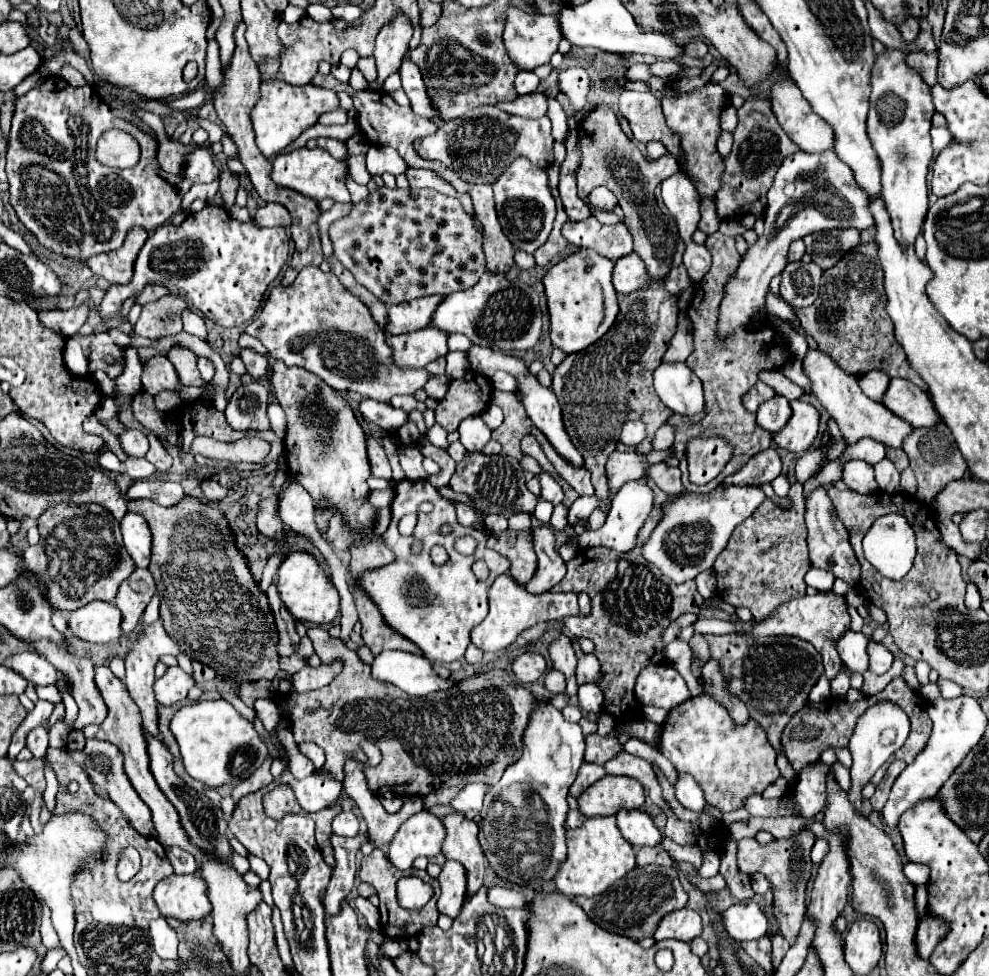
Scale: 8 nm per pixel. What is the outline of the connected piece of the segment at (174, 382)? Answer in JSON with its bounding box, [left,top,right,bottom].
[142,357,182,395]

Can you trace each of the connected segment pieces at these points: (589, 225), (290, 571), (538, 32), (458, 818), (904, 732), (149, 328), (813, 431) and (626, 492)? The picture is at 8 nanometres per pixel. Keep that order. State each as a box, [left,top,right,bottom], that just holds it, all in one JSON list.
[[562,215,632,261],[276,551,340,625],[504,5,562,71],[442,813,484,901],[848,703,910,813],[132,297,188,341],[774,399,820,453],[578,481,654,553]]

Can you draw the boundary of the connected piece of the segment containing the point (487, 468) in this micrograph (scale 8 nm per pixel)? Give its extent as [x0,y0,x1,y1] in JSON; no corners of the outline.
[450,453,538,517]

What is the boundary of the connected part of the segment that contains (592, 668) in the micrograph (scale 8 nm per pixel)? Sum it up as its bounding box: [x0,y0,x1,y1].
[572,639,598,685]

